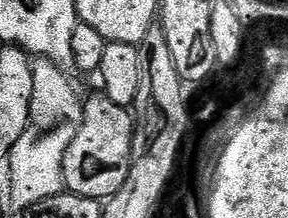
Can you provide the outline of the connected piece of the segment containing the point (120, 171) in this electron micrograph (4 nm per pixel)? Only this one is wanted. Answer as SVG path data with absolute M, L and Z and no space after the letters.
M105 94L97 95L83 103L82 125L76 138L72 138L72 146L68 146L68 154L64 154L62 183L65 191L105 202L118 193L120 186L124 186L124 178L128 178L134 118Z

